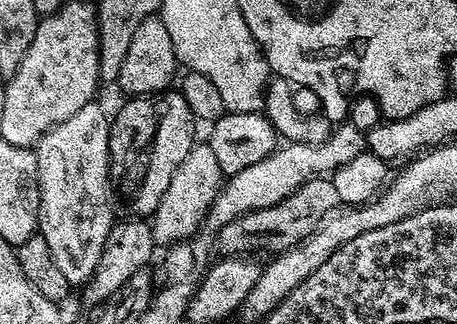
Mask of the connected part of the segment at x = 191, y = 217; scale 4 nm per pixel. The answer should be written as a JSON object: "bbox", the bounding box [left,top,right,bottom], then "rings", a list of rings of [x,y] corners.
{"bbox":[150,143,225,247],"rings":[[[196,143],[189,151],[189,155],[181,159],[181,167],[173,171],[173,179],[169,182],[161,203],[150,218],[152,237],[156,246],[170,247],[194,238],[198,234],[195,232],[206,222],[207,212],[211,210],[211,205],[217,199],[219,190],[224,184],[225,175],[221,167],[217,167],[213,147],[210,143]]]}

